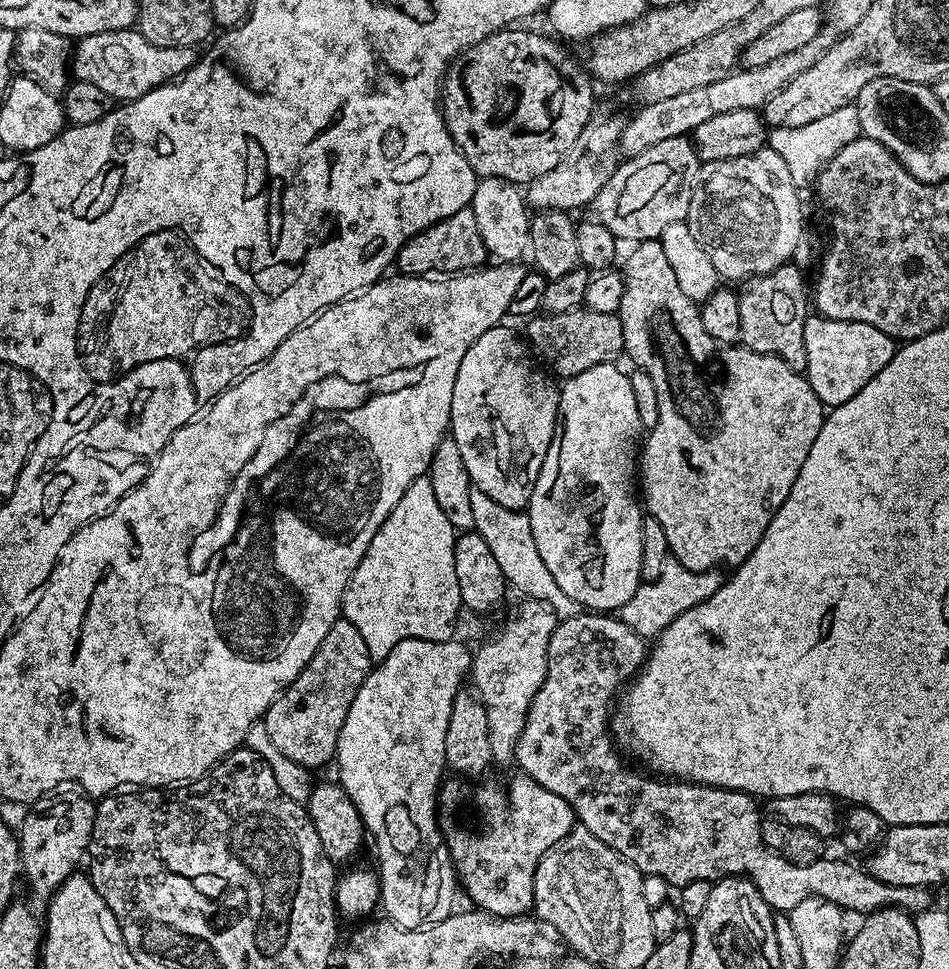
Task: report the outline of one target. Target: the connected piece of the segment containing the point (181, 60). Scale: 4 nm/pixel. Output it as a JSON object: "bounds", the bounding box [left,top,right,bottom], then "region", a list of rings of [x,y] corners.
{"bounds":[70,27,194,102],"region":[[[135,27],[79,37],[75,45],[70,72],[77,80],[94,82],[116,102],[127,102],[150,94],[163,84],[171,84],[192,69],[194,54],[191,47],[174,48],[150,42]]]}

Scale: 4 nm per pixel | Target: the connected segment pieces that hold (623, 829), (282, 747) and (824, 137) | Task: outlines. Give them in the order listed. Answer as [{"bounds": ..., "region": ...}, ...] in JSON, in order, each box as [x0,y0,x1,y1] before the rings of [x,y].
[{"bounds":[515,610,930,914],"region":[[[580,610],[574,618],[559,621],[550,638],[546,678],[538,694],[534,694],[526,726],[516,743],[515,761],[520,764],[519,771],[523,775],[566,801],[574,810],[580,826],[590,830],[594,837],[632,863],[644,876],[657,876],[669,886],[683,886],[695,880],[715,882],[726,876],[750,879],[776,914],[794,910],[798,902],[806,902],[811,896],[826,898],[826,902],[837,904],[848,914],[867,914],[879,908],[903,908],[915,914],[930,907],[929,889],[878,882],[863,867],[855,868],[844,860],[822,858],[810,866],[791,864],[777,849],[764,844],[757,801],[744,792],[717,788],[715,784],[653,778],[643,771],[627,768],[625,757],[618,751],[610,731],[610,713],[614,708],[614,697],[644,667],[645,659],[645,637],[630,630],[630,626],[626,626],[617,615],[603,614],[598,610]]]},{"bounds":[262,618,373,770],"region":[[[345,618],[336,620],[334,626],[330,626],[330,634],[322,638],[322,646],[318,646],[314,658],[310,658],[298,678],[294,678],[294,682],[276,697],[264,713],[262,723],[266,726],[266,734],[270,734],[270,742],[274,742],[274,746],[278,746],[278,751],[286,754],[286,758],[298,762],[298,766],[303,768],[315,770],[323,764],[331,765],[336,754],[342,722],[346,722],[346,714],[350,710],[350,702],[354,702],[354,694],[358,694],[373,664],[373,660],[368,656],[366,642],[354,625]]]},{"bounds":[766,104,861,186],"region":[[[847,104],[840,107],[839,110],[833,110],[831,114],[825,114],[823,118],[817,118],[817,120],[810,122],[807,126],[771,129],[767,133],[766,144],[767,147],[774,150],[774,154],[778,154],[778,158],[782,158],[782,162],[786,162],[786,170],[790,170],[790,178],[793,182],[798,186],[804,186],[804,184],[811,185],[816,179],[816,173],[823,168],[824,163],[832,158],[834,154],[838,154],[838,150],[842,150],[842,146],[854,142],[861,134],[856,106],[855,104]]]}]

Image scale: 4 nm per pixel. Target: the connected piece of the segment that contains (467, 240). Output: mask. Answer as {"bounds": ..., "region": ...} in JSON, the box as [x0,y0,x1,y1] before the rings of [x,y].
{"bounds":[394,207,489,276],"region":[[[467,207],[458,210],[458,214],[450,214],[450,218],[442,218],[426,230],[410,237],[400,247],[400,253],[396,255],[394,264],[405,276],[459,274],[481,267],[489,256],[487,249],[483,246],[482,238],[479,237],[472,211]]]}

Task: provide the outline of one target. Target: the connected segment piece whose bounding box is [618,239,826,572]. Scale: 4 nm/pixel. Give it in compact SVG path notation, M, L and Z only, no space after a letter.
M659 239L639 241L633 248L636 249L625 258L624 268L622 267L624 293L618 313L622 322L624 352L636 363L635 367L639 371L650 374L654 381L654 390L658 390L658 422L647 433L638 456L638 488L642 493L642 504L647 515L661 524L669 553L679 564L686 566L686 570L711 572L724 566L720 564L735 566L746 559L754 546L758 546L760 539L766 534L766 526L770 526L774 514L780 509L782 502L786 502L802 470L802 462L806 462L806 454L810 454L810 446L814 446L814 438L818 438L818 430L822 430L826 405L818 398L818 394L814 394L814 386L810 386L807 375L804 372L795 372L777 356L751 352L743 346L721 347L721 352L716 356L718 342L710 338L710 334L706 334L697 303L682 294L682 286L678 286L678 278L674 278L674 270L670 270L670 261L666 258L666 250L662 250Z

